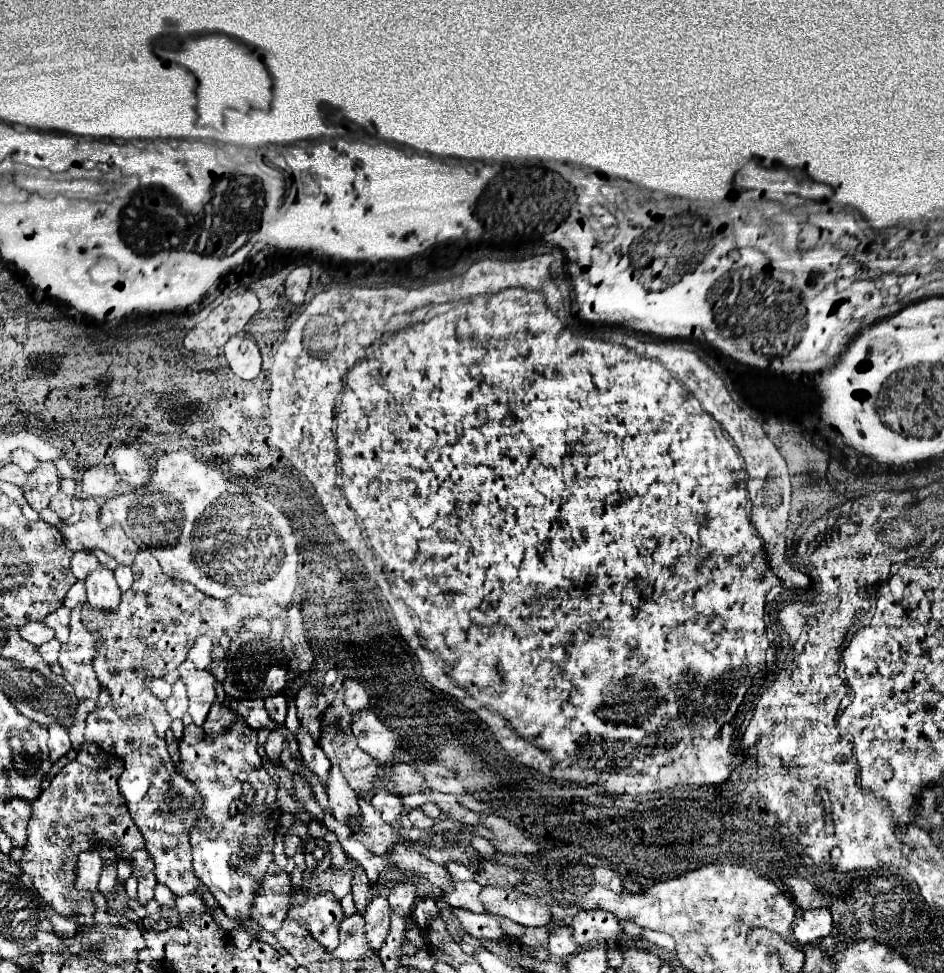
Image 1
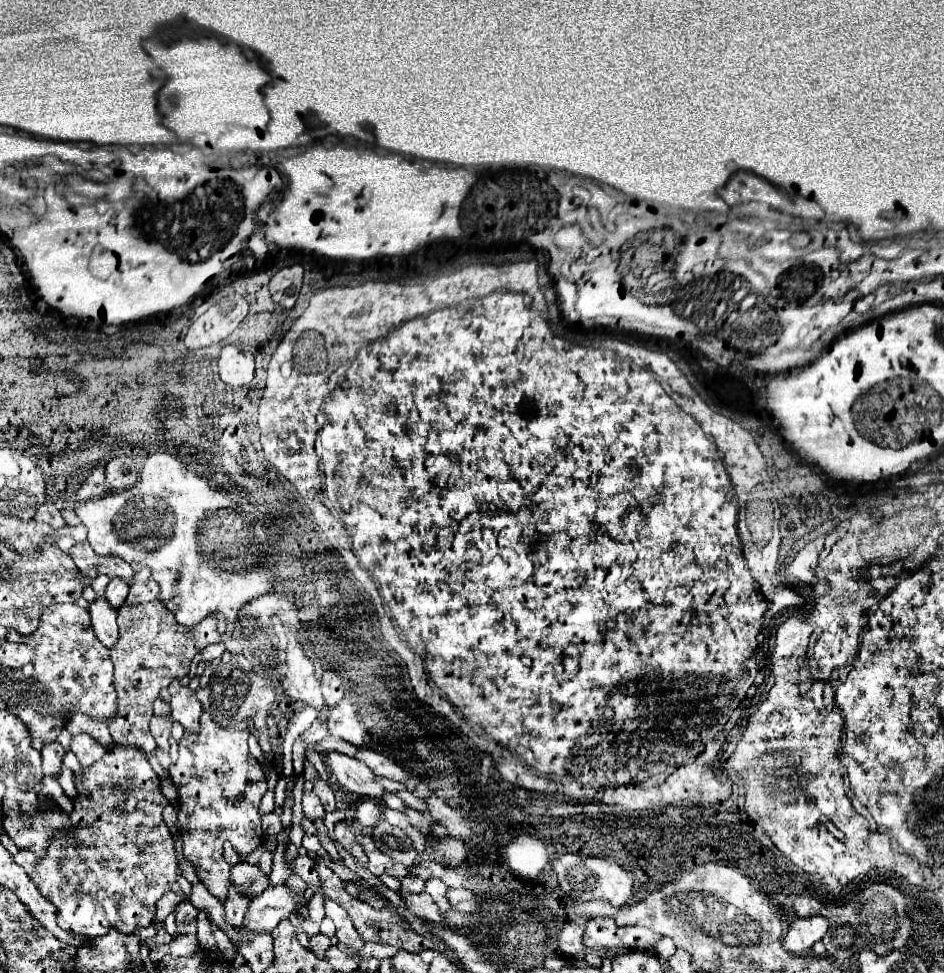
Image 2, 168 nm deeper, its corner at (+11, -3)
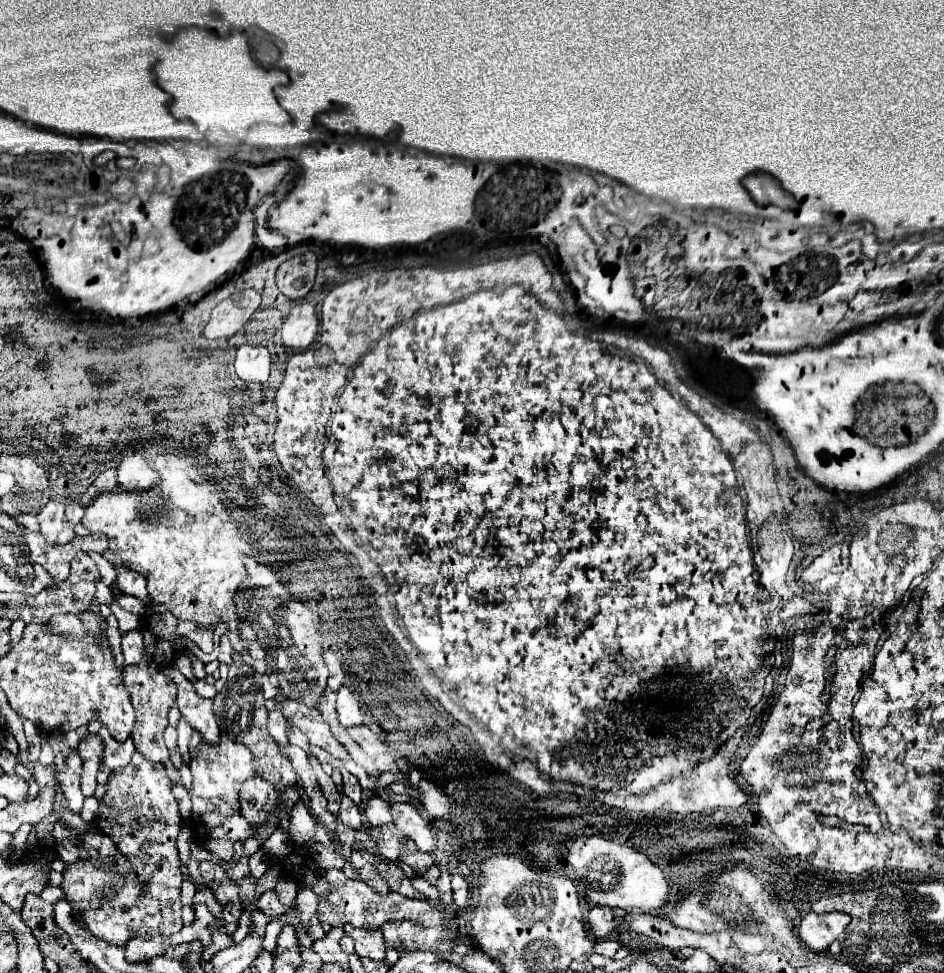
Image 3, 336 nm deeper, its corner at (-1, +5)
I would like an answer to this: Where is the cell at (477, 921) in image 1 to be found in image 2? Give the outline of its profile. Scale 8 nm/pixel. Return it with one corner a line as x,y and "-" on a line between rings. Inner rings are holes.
427,893
405,895
403,901
405,901
405,905
407,905
415,915
425,917
425,919
429,919
429,921
433,921
433,923
439,923
439,925
449,925
449,921
443,917
443,913
441,913
441,909
437,907
437,903
433,903

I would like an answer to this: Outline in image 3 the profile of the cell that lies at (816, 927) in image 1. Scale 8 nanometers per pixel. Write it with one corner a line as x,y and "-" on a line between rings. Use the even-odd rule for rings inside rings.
807,913
799,923
799,937
811,951
821,953
829,949
829,945
845,931
849,923
851,917
847,913

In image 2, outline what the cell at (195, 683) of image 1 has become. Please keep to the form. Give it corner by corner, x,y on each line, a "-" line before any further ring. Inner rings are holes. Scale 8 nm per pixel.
177,679
169,685
171,693
171,715
177,723
181,723
185,729
197,733
199,731
199,715
201,715
201,701
197,699
195,691
189,687
183,687

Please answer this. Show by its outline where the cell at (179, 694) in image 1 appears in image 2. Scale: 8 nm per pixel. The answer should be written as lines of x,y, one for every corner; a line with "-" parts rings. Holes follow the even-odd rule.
169,715
169,717
153,717
151,719
151,733
153,733
153,737
155,737
155,741
157,741
157,745
161,747
161,749
169,749
167,745
167,739
169,739
169,735
171,735
171,725
173,725
173,717

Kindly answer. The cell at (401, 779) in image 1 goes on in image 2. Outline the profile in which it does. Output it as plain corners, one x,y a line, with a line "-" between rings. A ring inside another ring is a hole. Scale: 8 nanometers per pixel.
329,751
327,757
329,757
329,765
335,777
339,779
345,791
361,795
365,799
383,799
387,791
379,785
377,775
365,763
351,759
347,755
335,753
335,751

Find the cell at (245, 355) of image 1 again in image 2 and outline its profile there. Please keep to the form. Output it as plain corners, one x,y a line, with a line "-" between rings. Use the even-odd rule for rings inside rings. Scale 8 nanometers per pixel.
225,345
219,355
219,375
231,387
249,385
253,379
255,361
251,351
243,351
237,345

